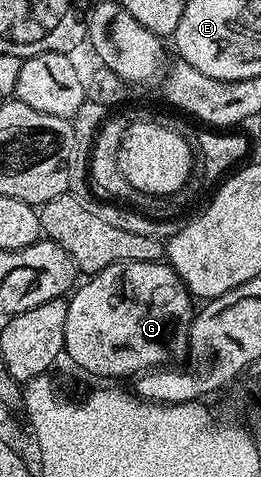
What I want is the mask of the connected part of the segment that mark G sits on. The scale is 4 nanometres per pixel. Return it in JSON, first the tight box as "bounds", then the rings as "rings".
{"bounds":[63,262,194,381],"rings":[[[167,262],[115,263],[83,281],[85,283],[81,282],[68,299],[63,350],[63,354],[69,355],[82,370],[101,375],[104,381],[120,381],[116,379],[124,379],[127,375],[139,377],[146,371],[160,369],[185,358],[188,328],[194,318],[194,299]]]}

